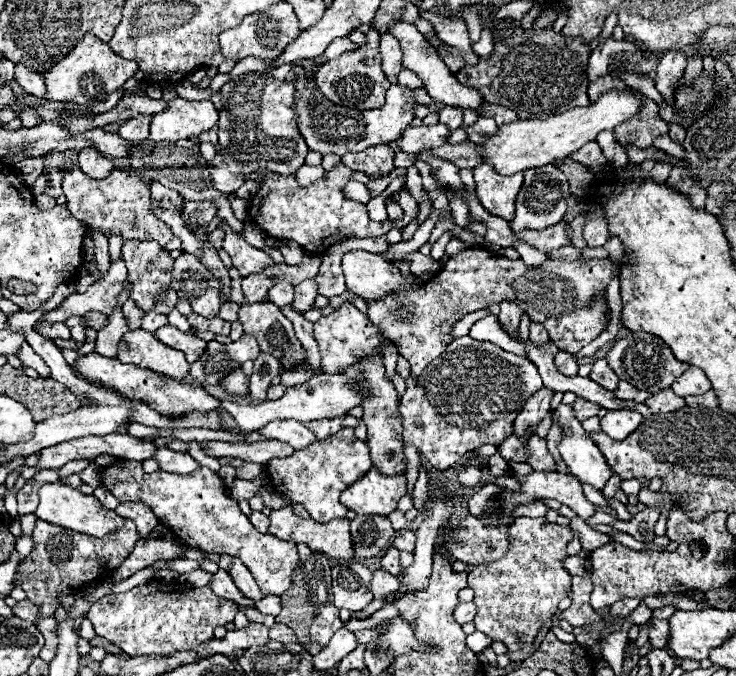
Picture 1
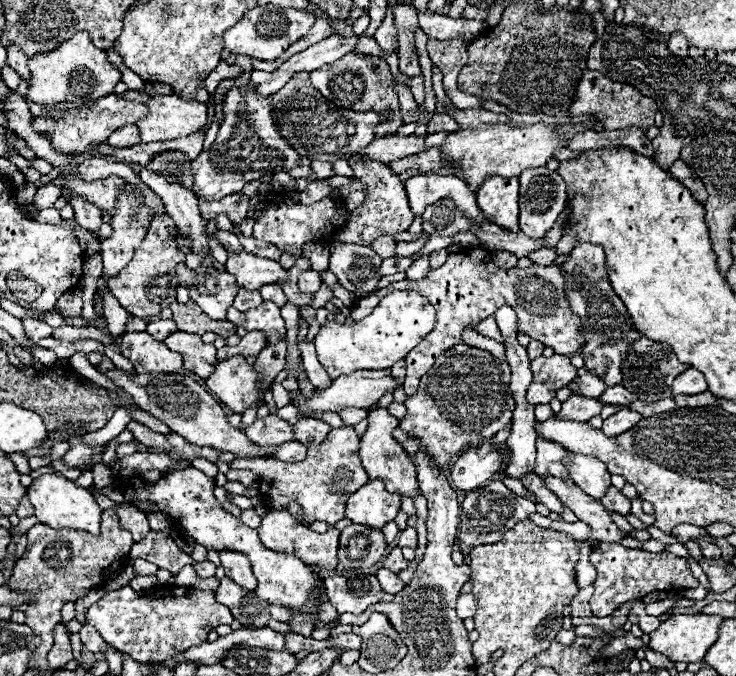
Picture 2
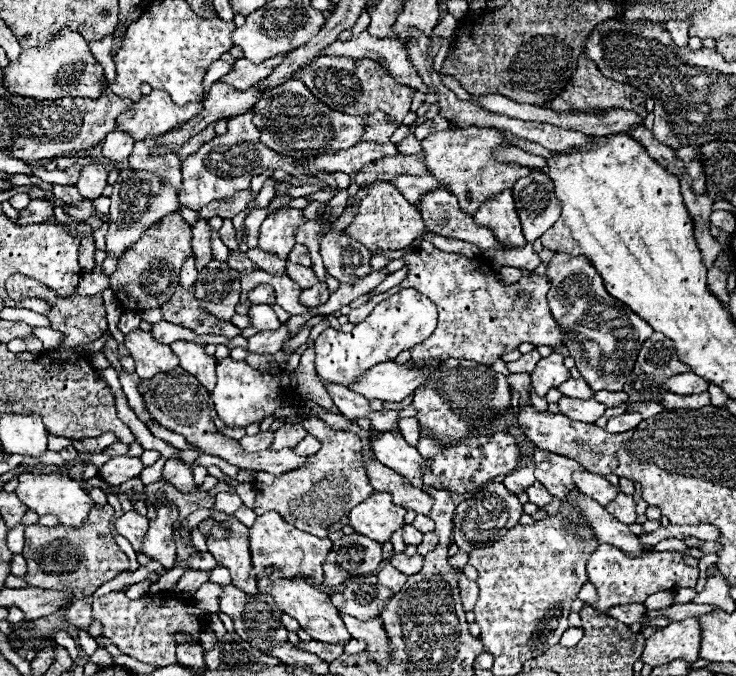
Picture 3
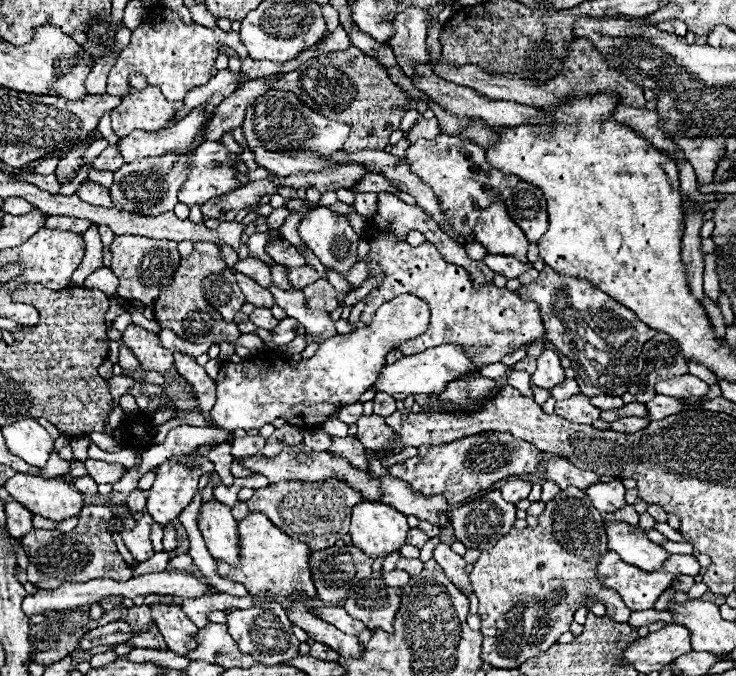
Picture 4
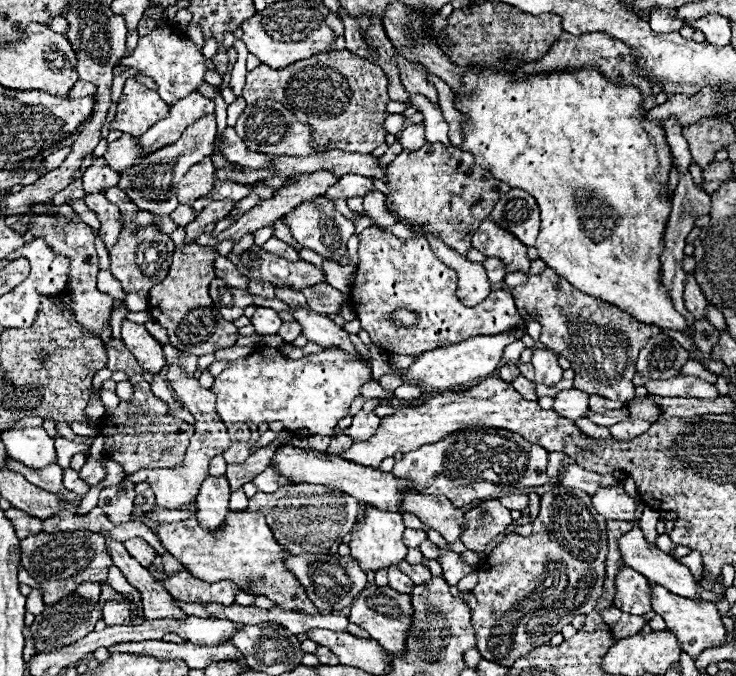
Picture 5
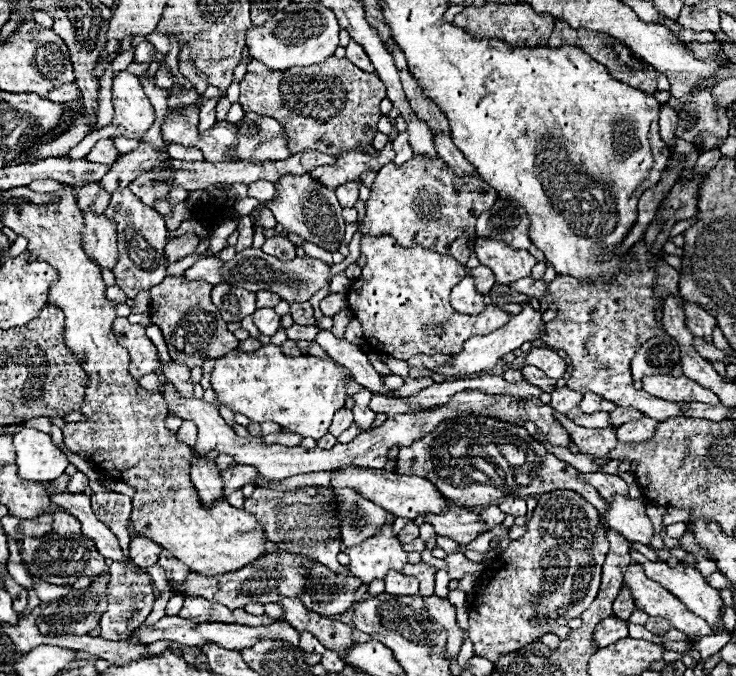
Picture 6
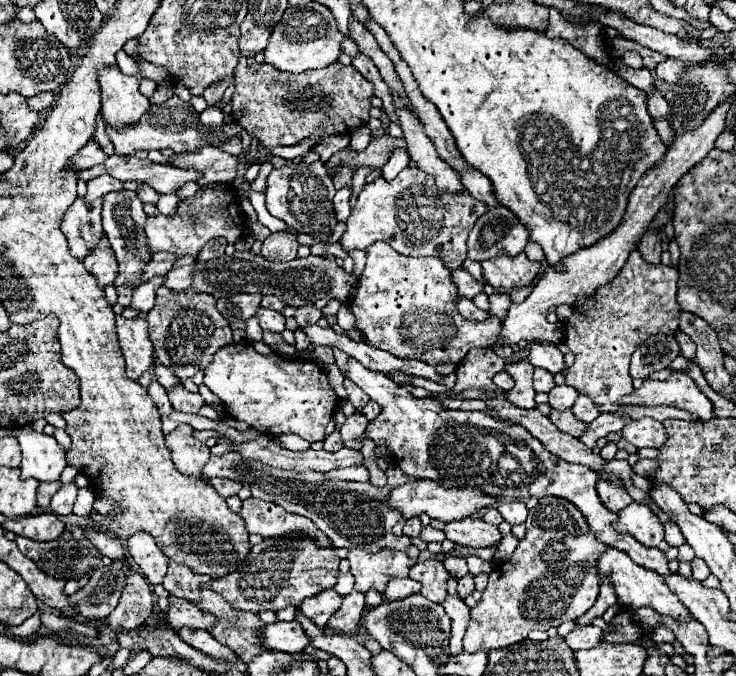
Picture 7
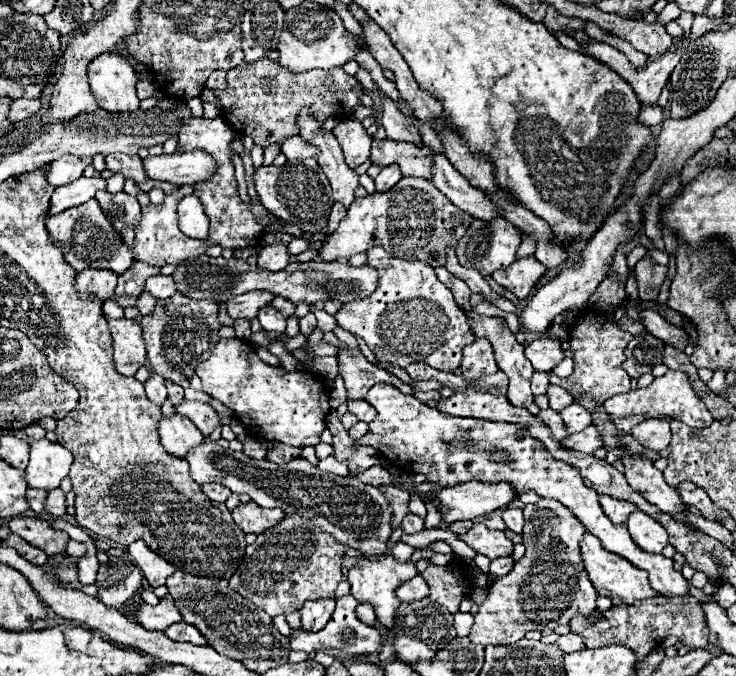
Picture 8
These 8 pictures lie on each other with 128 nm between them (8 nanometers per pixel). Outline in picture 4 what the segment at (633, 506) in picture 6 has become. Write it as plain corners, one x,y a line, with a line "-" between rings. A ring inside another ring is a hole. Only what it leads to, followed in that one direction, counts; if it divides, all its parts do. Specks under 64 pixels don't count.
620,480
594,482
594,484
590,484
590,488
586,488
586,494
590,496
590,500
598,512
614,512
614,510
622,508
626,504
624,492
626,492
626,488

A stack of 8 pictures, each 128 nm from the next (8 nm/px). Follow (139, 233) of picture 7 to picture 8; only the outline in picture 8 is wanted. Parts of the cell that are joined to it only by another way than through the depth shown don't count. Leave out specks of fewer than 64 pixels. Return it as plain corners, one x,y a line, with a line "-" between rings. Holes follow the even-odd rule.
106,190
96,192
96,200
100,202
102,212
112,222
114,230
122,236
126,246
132,246
134,242
134,228
140,220
140,204
134,196
126,192
110,194

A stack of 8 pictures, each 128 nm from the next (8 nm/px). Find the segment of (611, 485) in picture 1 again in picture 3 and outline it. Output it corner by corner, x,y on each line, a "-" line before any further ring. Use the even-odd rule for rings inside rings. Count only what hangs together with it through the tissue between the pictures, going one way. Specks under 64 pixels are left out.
618,494
616,496
616,500
614,502
610,502
610,504
606,504
604,508
616,518
616,520
620,520
620,522
630,522
630,524
634,524
636,522
636,512
634,512
634,500
632,500
632,496
626,496
626,494

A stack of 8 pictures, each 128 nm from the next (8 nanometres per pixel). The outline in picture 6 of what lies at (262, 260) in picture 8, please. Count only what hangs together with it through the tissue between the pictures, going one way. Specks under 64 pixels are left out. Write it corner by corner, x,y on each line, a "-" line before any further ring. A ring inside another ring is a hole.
282,236
266,238
266,242
262,246
262,252
270,254
270,256
276,256
280,260
294,260
296,258
296,246
288,238
282,238

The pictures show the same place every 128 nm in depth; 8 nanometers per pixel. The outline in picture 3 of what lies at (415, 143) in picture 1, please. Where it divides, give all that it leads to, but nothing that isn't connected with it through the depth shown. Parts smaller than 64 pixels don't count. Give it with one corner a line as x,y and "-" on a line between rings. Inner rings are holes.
360,142
354,148
334,152
334,154
324,154
312,160
304,160
308,172
346,172
350,176
351,186
349,186
349,197
354,197
359,189
354,181
356,172
372,164
374,160
382,160
386,156
396,156
398,148
396,144
376,144
376,142

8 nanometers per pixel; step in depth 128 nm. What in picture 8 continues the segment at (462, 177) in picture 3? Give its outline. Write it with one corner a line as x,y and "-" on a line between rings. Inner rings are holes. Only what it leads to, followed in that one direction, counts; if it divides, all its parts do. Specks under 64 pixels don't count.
404,176
388,192
374,192
364,198
356,198
348,206
346,218
340,222
338,230
320,250
324,262
350,258
372,246
384,246
388,252
394,252
402,260
424,260
434,268
446,264
446,248
456,250
458,240
466,234
466,228
472,224
472,216
454,206
446,196
442,196
434,184
426,178
-
394,218
394,232
392,232

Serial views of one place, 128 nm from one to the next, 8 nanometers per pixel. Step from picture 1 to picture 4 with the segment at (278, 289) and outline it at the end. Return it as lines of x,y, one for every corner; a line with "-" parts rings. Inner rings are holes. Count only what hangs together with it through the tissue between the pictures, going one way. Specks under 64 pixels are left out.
236,272
236,278
238,278
238,286
242,288
242,294
246,296
246,302
252,302
254,306
266,306
266,308
274,306
274,298
268,288
256,284
254,280
250,280
240,272

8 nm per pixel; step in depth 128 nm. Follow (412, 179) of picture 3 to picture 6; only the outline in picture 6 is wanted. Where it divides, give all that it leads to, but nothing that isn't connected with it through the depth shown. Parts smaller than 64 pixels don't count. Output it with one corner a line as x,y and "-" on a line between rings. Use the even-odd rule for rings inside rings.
350,180
336,188
336,196
338,196
342,208
350,208
358,202
358,188
360,188
360,180

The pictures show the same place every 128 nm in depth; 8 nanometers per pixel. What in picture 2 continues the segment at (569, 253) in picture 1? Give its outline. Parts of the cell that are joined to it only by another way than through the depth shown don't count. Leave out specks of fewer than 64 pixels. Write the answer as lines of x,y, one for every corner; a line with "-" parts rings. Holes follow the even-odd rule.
540,248
540,250
536,250
536,252
532,252
528,258
534,262
534,264
544,264
544,266
548,266
548,264
552,264
554,260
556,260
556,248

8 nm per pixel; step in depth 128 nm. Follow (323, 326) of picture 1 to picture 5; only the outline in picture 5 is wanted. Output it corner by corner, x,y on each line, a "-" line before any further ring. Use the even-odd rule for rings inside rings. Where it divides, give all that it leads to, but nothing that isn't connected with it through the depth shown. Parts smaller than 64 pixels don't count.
398,308
398,310
390,312
390,318
394,324
406,324
406,326
416,324
420,320
420,316
416,312
410,312
408,308
-
260,346
248,358
232,360
230,366
220,376
216,376
212,384
212,392
218,396
216,412
224,424
282,422
286,430
300,436
310,436
310,434
332,436
336,424
348,414
350,404
354,402
356,396
360,396
362,386
370,380
372,380
372,362
350,356
348,352
342,352
340,348
326,348
318,354
308,354
300,360
286,360
278,348

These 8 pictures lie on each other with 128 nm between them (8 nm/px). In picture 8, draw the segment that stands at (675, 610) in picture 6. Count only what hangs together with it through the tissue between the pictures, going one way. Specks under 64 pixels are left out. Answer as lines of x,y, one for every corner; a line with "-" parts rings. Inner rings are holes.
588,532
584,536
584,540
580,542
580,550
582,550
582,558
586,562
588,578
592,580
592,584
596,586
600,596
608,596
614,604
634,604
636,600
664,598
660,592
654,592
650,588
646,572
642,572
640,568
634,568
628,560
622,560
622,556
614,556
612,552
606,552
602,548
602,544
594,536
590,536

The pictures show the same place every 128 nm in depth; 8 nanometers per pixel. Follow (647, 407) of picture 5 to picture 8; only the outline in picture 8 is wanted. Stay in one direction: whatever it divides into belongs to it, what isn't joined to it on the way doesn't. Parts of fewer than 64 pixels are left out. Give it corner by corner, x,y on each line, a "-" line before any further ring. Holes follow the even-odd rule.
592,424
592,426
588,426
586,430
582,430
582,432
578,432
578,434
570,434
570,436
564,438
560,444
562,444
564,448
570,448
570,450
594,454
598,448
602,448
602,436
600,436
600,430

